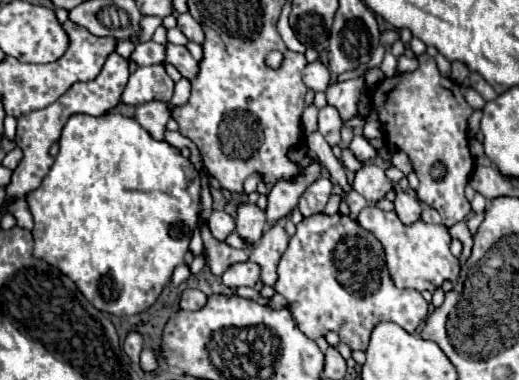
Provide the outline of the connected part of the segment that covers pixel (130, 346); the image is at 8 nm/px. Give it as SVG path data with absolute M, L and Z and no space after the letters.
M130 332L130 334L126 336L126 342L124 342L124 352L126 352L126 356L128 356L134 364L138 364L138 362L140 362L142 336L140 336L138 332Z

